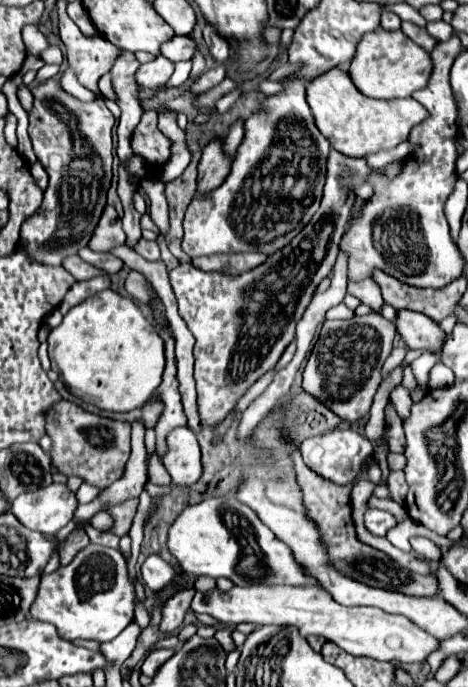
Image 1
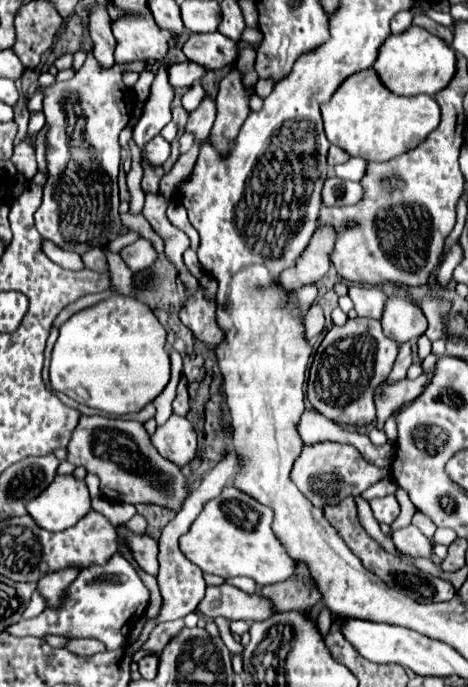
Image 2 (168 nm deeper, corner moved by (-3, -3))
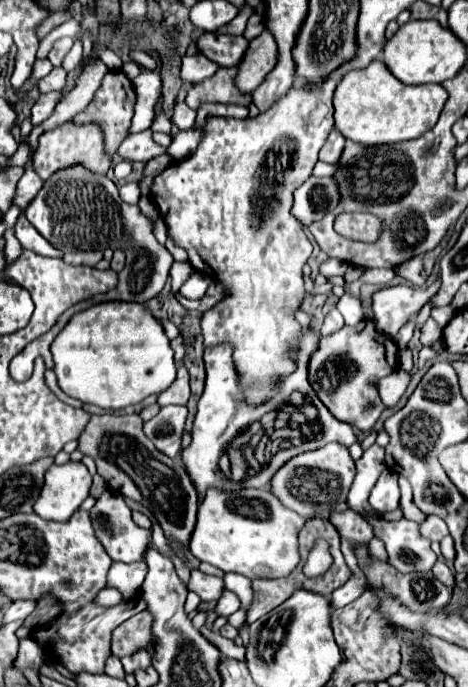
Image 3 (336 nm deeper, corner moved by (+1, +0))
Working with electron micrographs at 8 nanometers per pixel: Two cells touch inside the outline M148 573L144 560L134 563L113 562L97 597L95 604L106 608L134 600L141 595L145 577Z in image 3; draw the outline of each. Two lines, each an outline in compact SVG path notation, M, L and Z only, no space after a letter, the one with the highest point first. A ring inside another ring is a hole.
M144 560L134 563L113 562L108 568L104 584L118 589L125 601L134 600L141 595L147 573Z
M103 584L101 590L97 593L97 597L95 597L95 604L106 608L119 605L124 603L124 601L124 596L118 589L108 587L105 584Z

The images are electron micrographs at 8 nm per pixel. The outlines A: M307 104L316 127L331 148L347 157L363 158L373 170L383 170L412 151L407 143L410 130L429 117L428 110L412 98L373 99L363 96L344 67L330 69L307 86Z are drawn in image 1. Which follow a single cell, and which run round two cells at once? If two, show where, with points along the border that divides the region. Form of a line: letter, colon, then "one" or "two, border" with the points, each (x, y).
A: two, border (406, 142), (400, 142), (392, 148), (367, 152), (362, 157)

